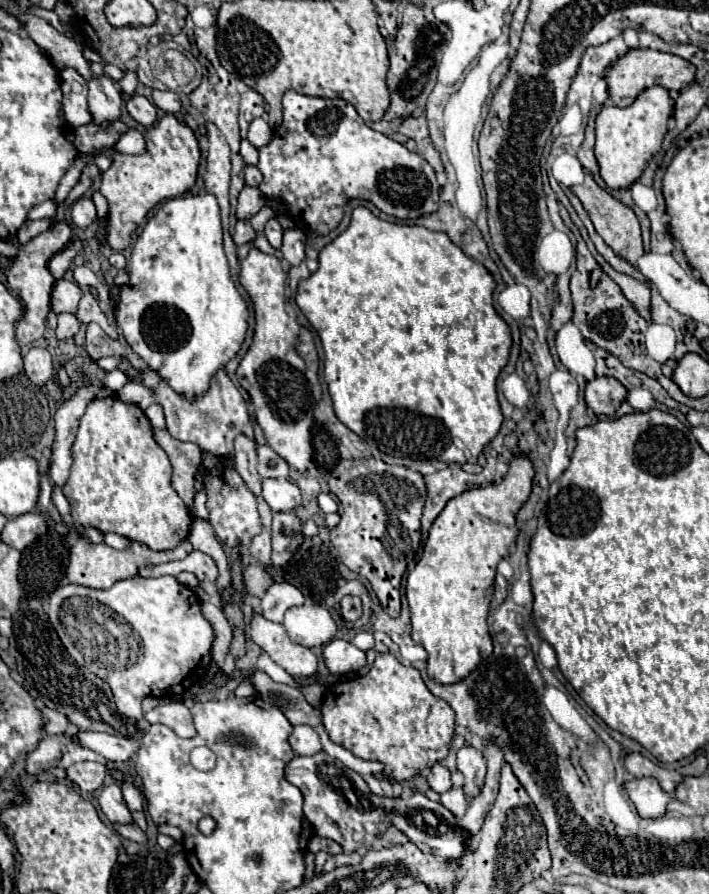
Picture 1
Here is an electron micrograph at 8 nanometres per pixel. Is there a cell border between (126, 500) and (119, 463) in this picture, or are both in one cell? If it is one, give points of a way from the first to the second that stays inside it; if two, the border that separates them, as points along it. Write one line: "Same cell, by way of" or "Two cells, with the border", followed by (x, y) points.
Same cell, by way of (128, 482)

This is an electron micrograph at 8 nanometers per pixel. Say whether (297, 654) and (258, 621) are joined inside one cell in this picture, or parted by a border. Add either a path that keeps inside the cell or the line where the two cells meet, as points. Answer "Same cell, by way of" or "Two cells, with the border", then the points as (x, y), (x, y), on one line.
Same cell, by way of (274, 646)

